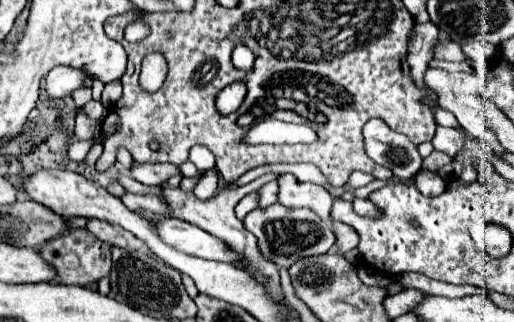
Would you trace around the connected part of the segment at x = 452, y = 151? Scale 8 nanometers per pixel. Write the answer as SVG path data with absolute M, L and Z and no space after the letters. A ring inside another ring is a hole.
M442 126L436 128L436 136L432 138L434 150L450 154L450 156L456 156L464 148L464 142L466 142L466 136L460 130L442 128Z

